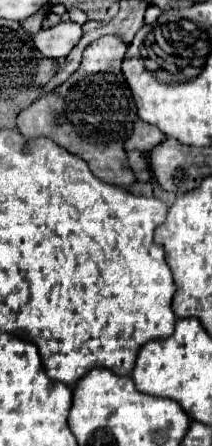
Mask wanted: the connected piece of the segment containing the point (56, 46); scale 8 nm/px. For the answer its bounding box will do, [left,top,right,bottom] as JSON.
[33,19,81,59]

